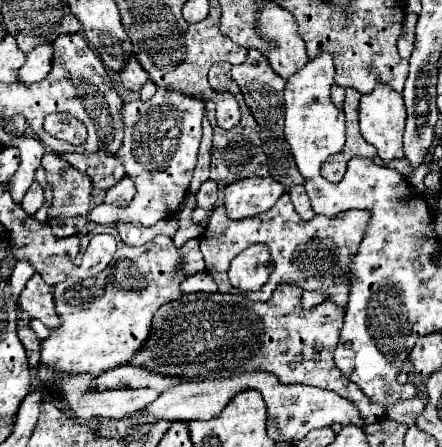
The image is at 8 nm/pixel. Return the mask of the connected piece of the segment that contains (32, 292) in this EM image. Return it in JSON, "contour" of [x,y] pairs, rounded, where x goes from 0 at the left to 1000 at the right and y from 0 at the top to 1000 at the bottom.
{"contour":[[[88,611],[75,613],[43,662],[43,689],[66,711],[88,711],[106,734],[133,729],[133,711],[120,680],[120,644],[102,635]]]}

